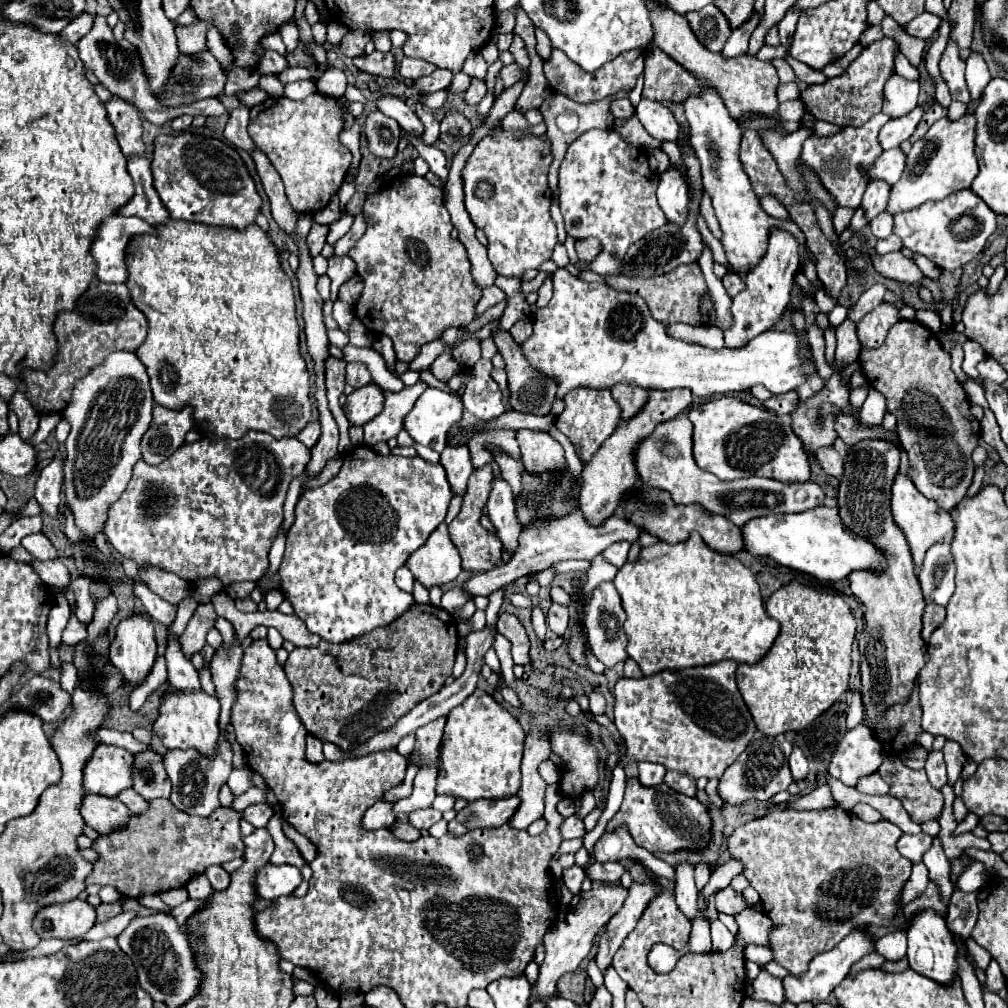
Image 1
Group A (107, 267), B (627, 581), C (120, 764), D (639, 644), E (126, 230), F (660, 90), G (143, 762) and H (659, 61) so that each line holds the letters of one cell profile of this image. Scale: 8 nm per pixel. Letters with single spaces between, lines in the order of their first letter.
A E
B D
C
F H
G

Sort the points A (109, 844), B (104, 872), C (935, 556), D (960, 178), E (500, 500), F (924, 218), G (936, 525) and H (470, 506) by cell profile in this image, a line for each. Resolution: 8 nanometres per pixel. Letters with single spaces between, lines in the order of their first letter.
A B
C
D
E
F
G
H

